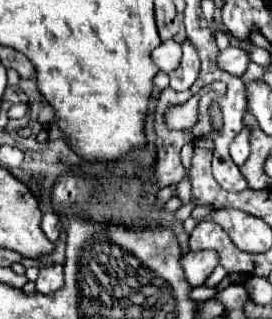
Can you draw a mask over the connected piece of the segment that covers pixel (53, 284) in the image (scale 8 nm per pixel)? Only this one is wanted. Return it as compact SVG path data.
M62 265L40 269L38 279L36 279L36 293L48 295L48 293L58 291L60 287L62 287Z

